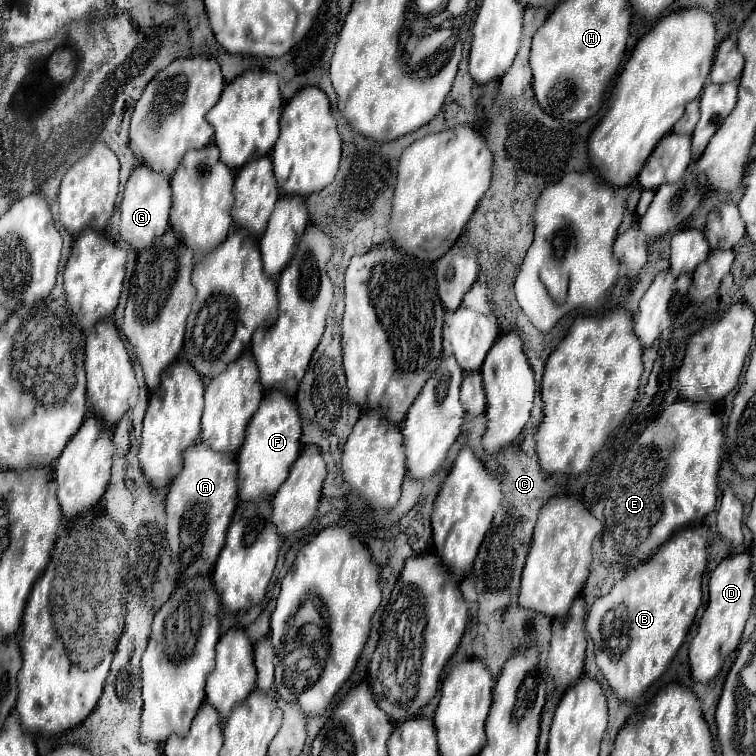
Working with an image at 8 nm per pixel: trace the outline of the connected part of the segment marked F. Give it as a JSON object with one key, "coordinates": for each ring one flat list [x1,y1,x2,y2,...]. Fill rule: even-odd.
{"coordinates":[[278,390,266,394,264,402,260,402,260,410,248,424,248,438,238,454,238,496,242,502,254,502,276,494,300,456,300,434,302,428,296,402]]}

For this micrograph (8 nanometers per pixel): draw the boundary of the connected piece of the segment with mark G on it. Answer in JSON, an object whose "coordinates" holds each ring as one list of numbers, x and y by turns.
{"coordinates":[[144,164,136,166,130,174,124,188,124,200,120,204,120,236,136,252,150,248,166,232,170,216,170,196,170,178,166,174,156,174]]}

